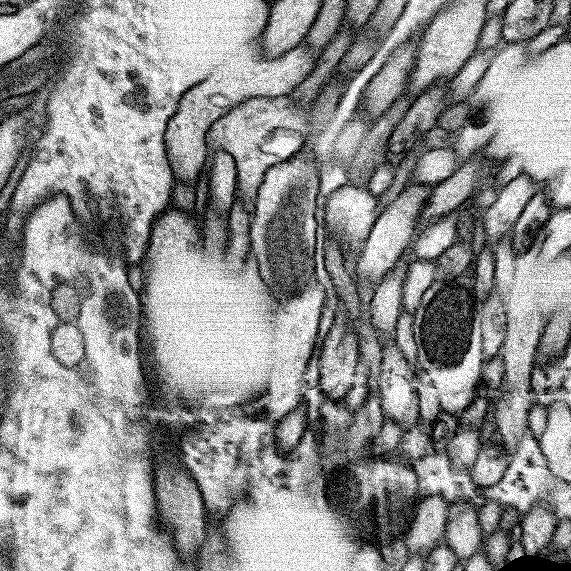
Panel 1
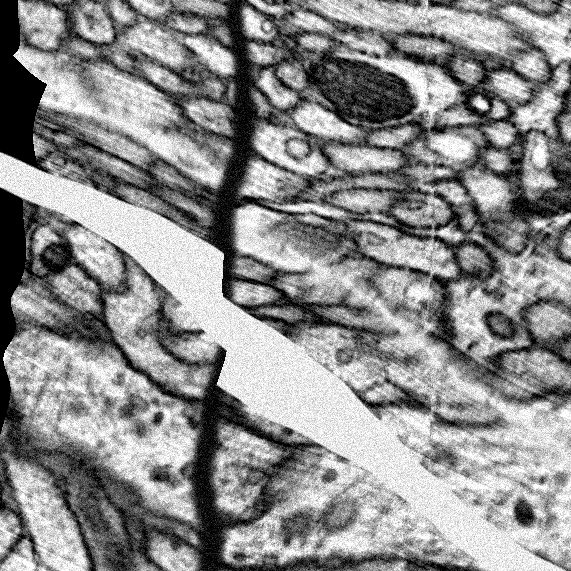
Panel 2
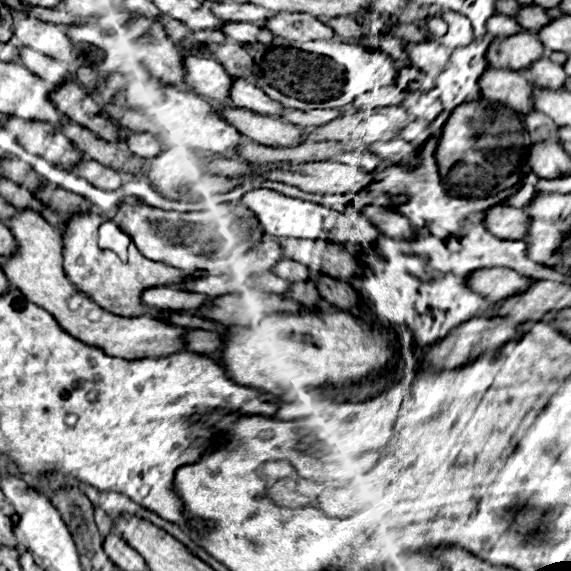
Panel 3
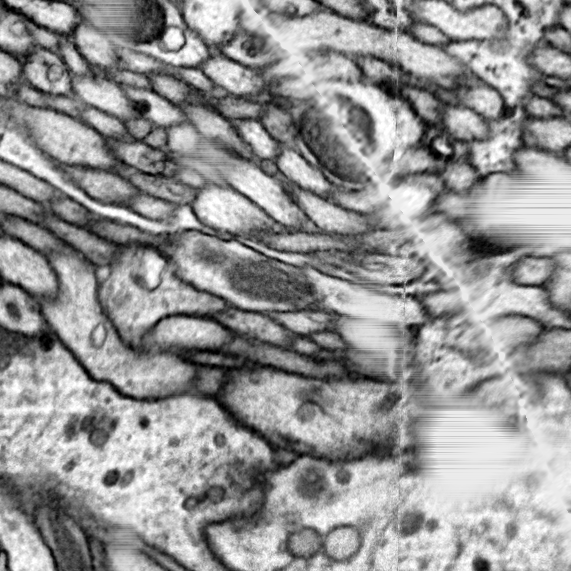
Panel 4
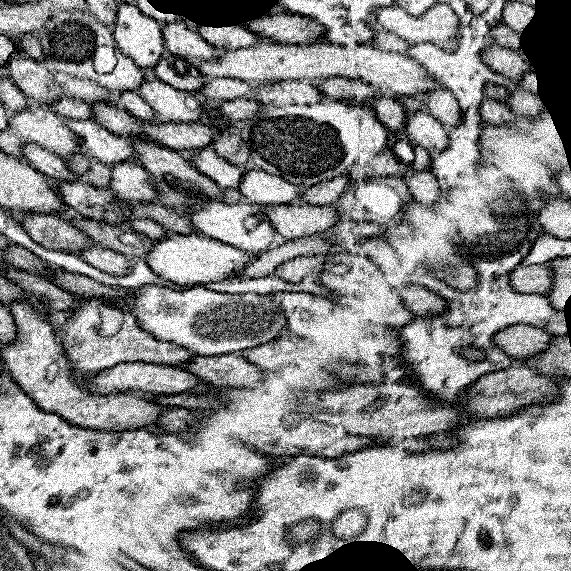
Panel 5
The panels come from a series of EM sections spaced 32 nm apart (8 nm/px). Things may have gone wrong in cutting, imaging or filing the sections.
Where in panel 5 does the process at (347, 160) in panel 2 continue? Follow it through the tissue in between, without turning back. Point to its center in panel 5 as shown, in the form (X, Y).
(293, 222)

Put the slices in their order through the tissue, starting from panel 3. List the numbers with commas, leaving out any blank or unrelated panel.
3, 1, 4, 5, 2

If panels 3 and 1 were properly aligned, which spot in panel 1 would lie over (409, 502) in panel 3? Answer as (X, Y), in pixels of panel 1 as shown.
(41, 423)

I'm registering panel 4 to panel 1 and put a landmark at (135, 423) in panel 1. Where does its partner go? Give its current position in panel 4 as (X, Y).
(410, 459)

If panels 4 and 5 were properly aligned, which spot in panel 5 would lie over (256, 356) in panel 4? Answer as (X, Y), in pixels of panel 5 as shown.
(222, 396)

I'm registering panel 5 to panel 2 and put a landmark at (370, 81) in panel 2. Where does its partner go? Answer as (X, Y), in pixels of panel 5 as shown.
(307, 135)

